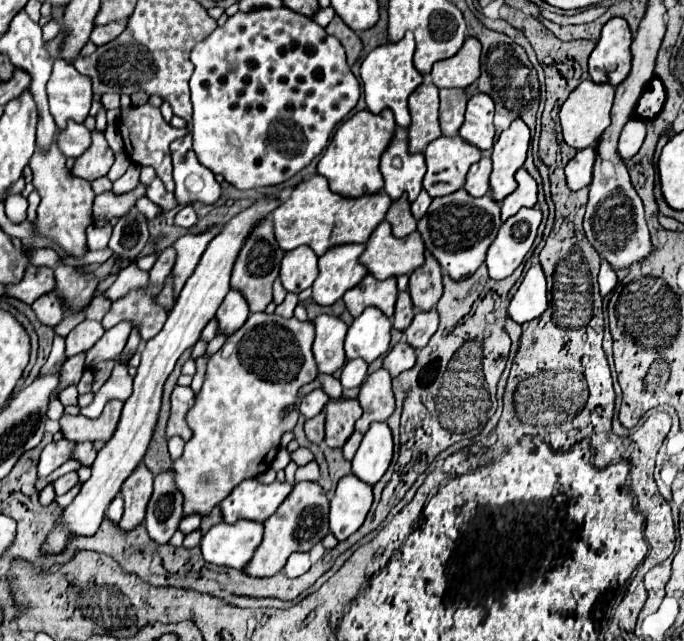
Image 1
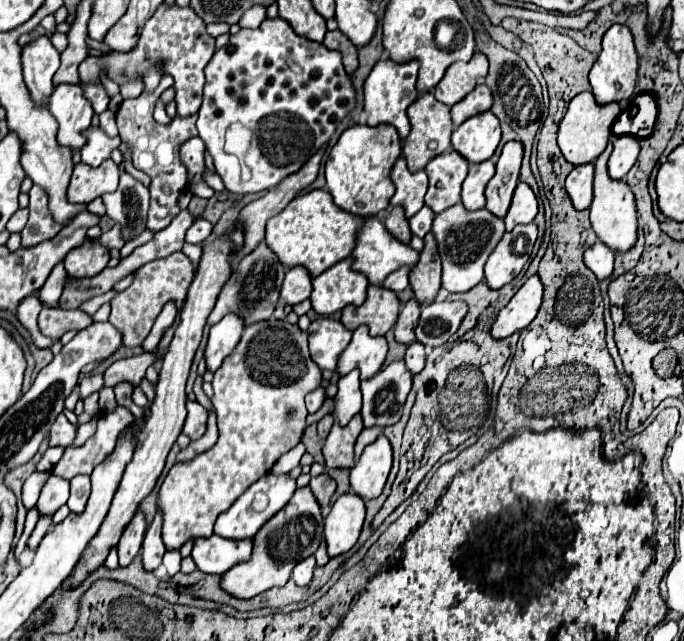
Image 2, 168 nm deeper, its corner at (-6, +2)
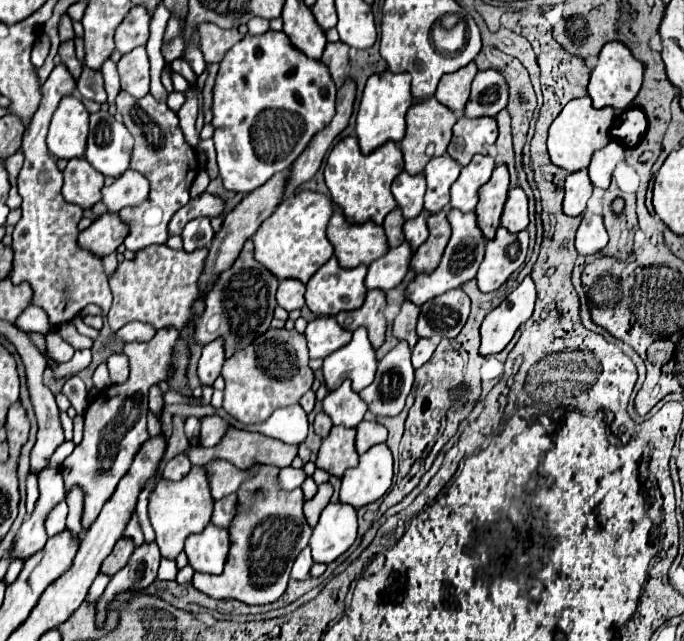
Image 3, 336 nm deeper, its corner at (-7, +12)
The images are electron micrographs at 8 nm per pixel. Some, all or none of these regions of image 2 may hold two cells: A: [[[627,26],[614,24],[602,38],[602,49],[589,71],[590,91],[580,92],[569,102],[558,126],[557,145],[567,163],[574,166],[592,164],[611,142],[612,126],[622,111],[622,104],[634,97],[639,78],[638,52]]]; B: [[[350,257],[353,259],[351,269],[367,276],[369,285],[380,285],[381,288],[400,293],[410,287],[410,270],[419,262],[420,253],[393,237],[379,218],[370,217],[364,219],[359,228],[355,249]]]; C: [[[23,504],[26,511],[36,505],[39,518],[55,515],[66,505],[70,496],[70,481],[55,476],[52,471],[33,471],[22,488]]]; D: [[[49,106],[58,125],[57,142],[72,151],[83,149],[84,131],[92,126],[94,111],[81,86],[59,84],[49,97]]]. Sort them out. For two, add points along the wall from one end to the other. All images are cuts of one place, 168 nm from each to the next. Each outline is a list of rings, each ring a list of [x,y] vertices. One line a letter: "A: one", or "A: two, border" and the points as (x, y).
A: two, border (591, 90), (594, 99), (600, 105), (612, 101), (621, 104)
B: two, border (411, 268), (405, 265), (398, 267), (380, 285)
C: two, border (51, 472), (40, 488), (36, 504)
D: one

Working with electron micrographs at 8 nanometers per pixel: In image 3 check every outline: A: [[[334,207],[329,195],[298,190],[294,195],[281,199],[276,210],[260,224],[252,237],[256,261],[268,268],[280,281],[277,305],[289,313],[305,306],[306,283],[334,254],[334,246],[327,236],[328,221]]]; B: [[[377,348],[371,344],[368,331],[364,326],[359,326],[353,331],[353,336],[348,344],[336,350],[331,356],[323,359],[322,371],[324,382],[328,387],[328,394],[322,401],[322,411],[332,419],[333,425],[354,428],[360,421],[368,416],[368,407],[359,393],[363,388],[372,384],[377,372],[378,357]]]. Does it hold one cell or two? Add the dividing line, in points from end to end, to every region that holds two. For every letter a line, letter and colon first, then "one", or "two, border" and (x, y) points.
A: two, border (280, 281), (286, 277), (295, 277), (305, 283)
B: two, border (328, 391), (347, 378), (351, 382), (351, 387), (359, 392)

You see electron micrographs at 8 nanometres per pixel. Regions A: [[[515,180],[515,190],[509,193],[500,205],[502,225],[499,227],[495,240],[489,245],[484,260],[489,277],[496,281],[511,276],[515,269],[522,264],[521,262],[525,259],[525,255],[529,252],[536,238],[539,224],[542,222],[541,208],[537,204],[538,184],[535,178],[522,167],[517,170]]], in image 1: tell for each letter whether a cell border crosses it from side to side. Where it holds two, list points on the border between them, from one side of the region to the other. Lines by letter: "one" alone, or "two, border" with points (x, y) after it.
A: two, border (536, 203), (531, 206), (523, 206), (515, 214), (502, 221)

